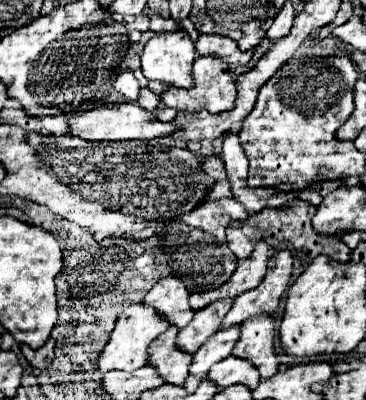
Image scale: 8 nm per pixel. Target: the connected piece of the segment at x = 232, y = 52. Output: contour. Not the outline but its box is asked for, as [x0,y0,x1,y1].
[195,34,253,64]

